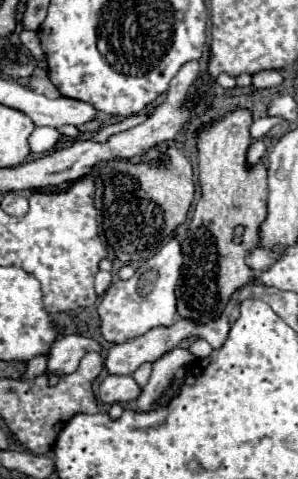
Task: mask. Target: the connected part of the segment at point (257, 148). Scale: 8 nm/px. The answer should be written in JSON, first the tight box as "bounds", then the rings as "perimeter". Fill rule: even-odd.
{"bounds":[247,138,267,166],"perimeter":[[[261,138],[261,140],[255,140],[249,148],[249,154],[247,154],[247,162],[253,166],[259,158],[263,158],[267,154],[267,142]]]}

